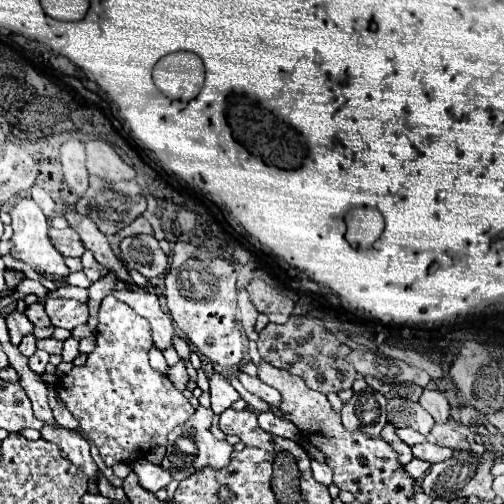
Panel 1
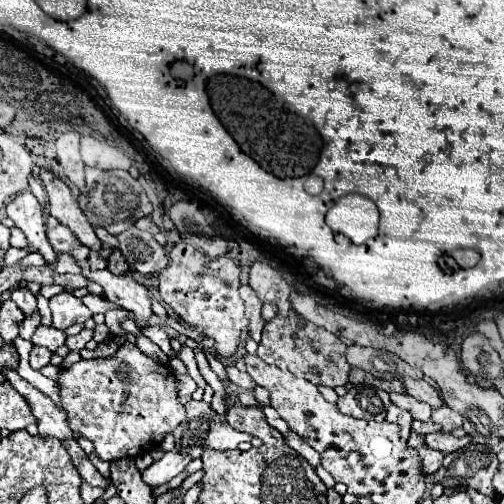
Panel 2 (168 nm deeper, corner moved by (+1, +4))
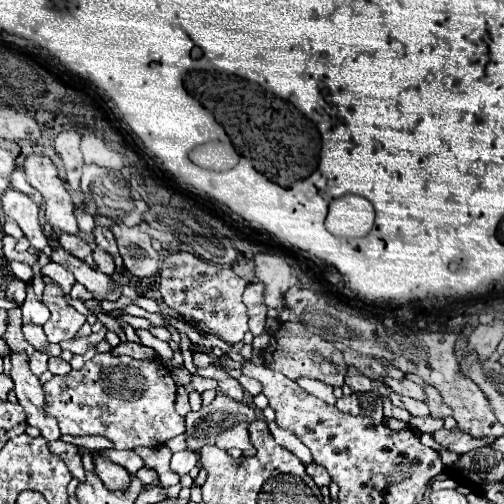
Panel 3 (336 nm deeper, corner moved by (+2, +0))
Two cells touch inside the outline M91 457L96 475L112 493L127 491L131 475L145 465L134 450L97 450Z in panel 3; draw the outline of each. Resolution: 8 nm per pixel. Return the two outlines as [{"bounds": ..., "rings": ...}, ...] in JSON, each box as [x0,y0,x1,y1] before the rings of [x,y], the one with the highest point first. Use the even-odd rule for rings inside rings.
[{"bounds":[104,449,145,475],"rings":[[[106,449],[104,451],[110,461],[120,464],[131,475],[135,475],[145,465],[144,460],[134,450]]]},{"bounds":[91,450,131,493],"rings":[[[97,450],[91,454],[96,475],[112,493],[127,491],[131,483],[131,474],[120,464],[110,461],[105,451]]]}]

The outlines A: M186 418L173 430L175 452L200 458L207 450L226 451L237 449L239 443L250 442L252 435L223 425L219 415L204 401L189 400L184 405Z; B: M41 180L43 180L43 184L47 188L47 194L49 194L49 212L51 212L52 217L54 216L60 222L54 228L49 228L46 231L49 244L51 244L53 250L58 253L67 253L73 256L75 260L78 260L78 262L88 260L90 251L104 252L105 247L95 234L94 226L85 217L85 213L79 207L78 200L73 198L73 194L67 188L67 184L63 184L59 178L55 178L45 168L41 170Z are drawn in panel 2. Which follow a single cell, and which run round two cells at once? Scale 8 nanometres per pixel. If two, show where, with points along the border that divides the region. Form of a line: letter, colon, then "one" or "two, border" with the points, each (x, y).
A: one
B: two, border (60, 223), (76, 237), (89, 251)

